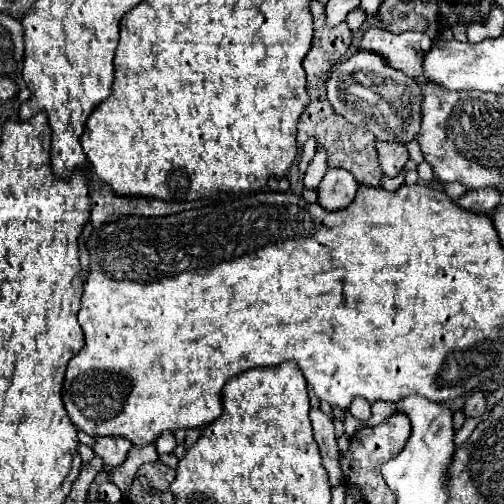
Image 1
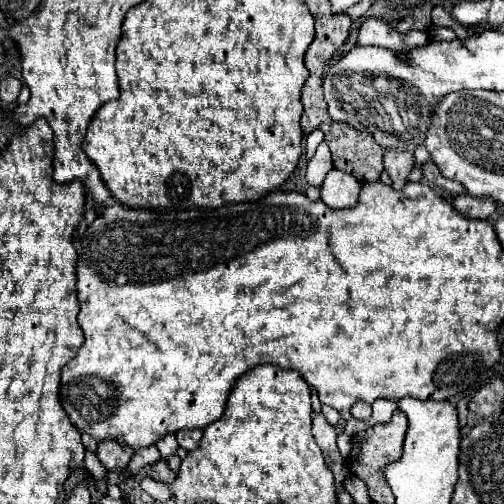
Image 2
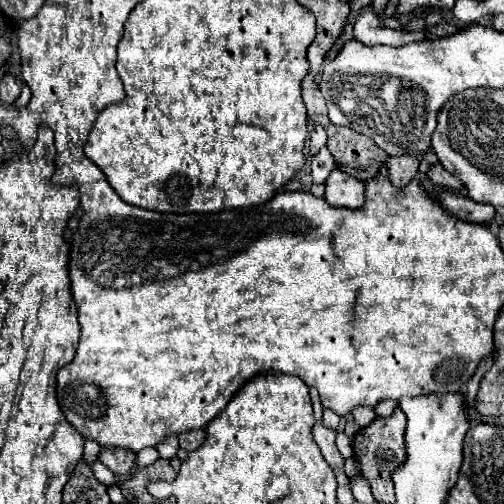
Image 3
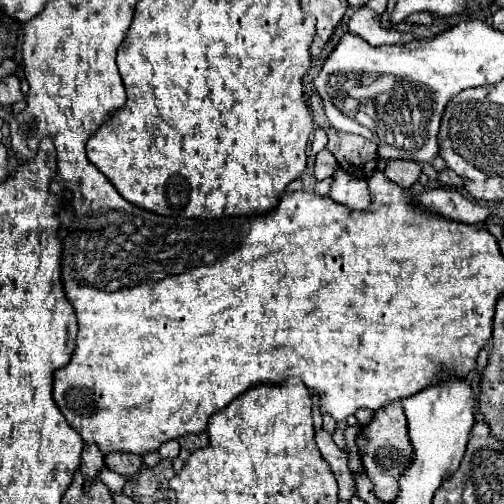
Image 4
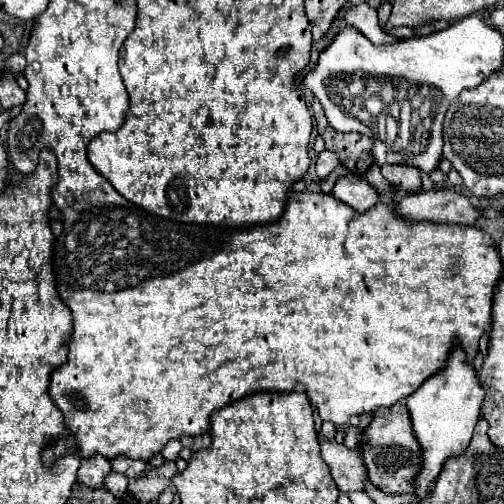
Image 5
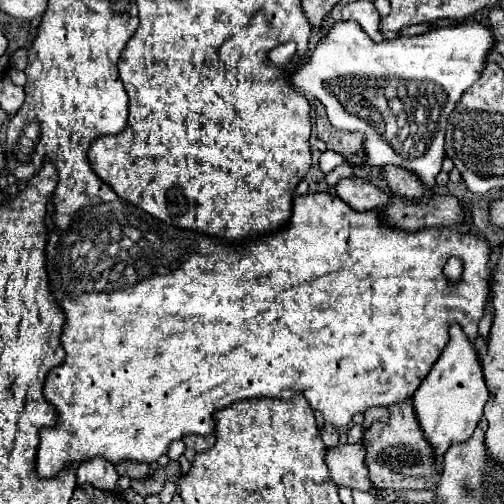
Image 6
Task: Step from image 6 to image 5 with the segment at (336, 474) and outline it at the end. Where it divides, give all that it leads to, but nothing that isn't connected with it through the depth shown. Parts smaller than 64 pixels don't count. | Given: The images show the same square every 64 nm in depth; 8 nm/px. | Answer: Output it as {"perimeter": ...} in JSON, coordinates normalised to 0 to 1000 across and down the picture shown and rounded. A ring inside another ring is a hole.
{"perimeter":[[[635,865],[635,893],[643,917],[655,925],[659,948],[675,976],[694,980],[718,972],[726,952],[726,929],[714,893],[690,893],[683,881],[667,873],[651,873]]]}

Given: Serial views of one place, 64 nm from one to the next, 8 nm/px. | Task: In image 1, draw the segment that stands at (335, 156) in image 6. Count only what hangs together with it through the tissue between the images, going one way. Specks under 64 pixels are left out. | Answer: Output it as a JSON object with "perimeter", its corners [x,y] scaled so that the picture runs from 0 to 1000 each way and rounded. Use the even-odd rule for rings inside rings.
{"perimeter":[[[631,298],[623,317],[619,317],[619,325],[611,329],[611,337],[607,337],[603,353],[599,353],[599,365],[607,373],[631,373],[631,365],[635,365],[635,357],[639,357],[647,337],[651,337],[651,329],[647,329],[647,302]]]}

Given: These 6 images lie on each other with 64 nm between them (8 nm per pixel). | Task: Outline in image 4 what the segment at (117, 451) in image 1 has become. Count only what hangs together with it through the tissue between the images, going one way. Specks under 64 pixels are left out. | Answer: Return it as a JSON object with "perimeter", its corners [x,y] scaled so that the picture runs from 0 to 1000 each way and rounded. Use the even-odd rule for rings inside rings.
{"perimeter":[[[218,897],[206,905],[206,921],[222,937],[258,948],[270,944],[270,937],[282,929],[282,909],[274,901],[254,901],[254,897]]]}

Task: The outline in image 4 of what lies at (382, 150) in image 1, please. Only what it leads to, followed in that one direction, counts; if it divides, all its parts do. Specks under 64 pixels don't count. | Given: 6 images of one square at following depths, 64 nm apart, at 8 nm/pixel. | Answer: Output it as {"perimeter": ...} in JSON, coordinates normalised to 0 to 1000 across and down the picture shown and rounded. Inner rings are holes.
{"perimeter":[[[770,317],[762,345],[794,373],[817,373],[833,349],[833,325],[821,317]]]}

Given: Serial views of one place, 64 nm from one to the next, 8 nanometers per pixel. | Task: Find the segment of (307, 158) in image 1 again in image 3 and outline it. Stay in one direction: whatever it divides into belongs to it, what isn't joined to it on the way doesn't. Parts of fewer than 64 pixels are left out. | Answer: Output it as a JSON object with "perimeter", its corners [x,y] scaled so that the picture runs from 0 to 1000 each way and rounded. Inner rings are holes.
{"perimeter":[[[623,250],[619,254],[619,262],[615,262],[615,286],[611,286],[611,298],[615,298],[615,306],[623,310],[627,302],[631,302],[631,294],[635,290],[643,290],[647,286],[647,262],[643,262],[643,254],[639,250]]]}

